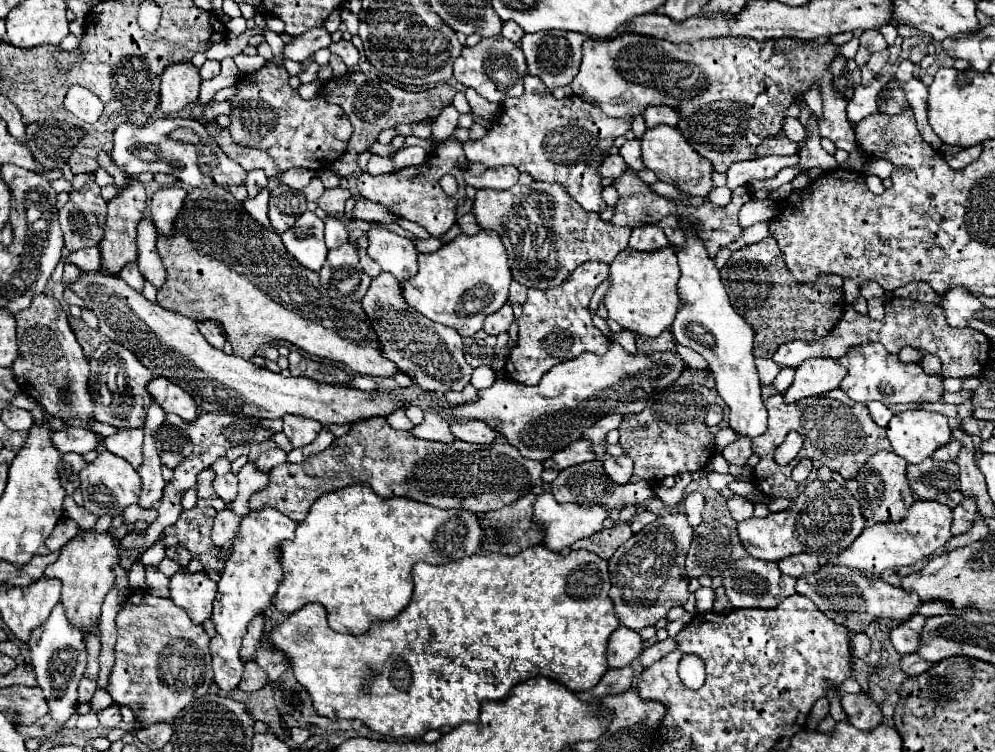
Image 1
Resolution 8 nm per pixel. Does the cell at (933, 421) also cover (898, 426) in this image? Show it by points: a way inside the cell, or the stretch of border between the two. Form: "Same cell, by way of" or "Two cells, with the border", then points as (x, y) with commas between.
Same cell, by way of (899, 427)

